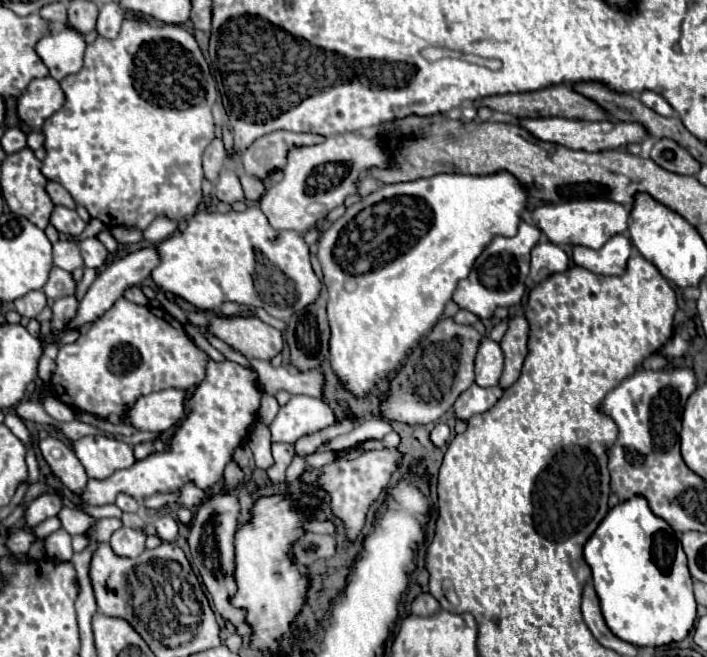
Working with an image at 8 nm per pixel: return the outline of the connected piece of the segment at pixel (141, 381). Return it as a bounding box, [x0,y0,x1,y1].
[51,297,207,419]

